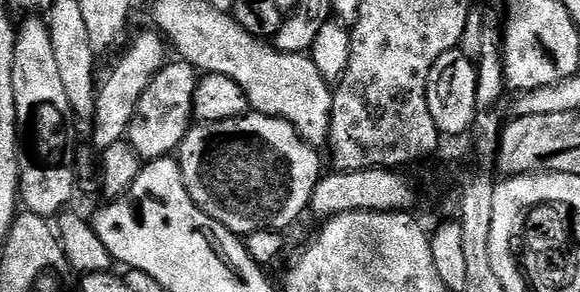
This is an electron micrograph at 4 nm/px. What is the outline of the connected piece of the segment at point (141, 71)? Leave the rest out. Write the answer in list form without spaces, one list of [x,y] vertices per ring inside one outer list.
[[[152,32],[152,34],[139,34],[135,39],[130,39],[131,47],[124,52],[119,63],[111,70],[111,75],[107,79],[102,79],[95,95],[95,116],[90,119],[91,138],[90,145],[104,151],[113,148],[113,144],[126,139],[133,116],[137,112],[137,104],[141,96],[145,96],[145,88],[161,72],[161,68],[169,61],[169,46],[162,34]]]

